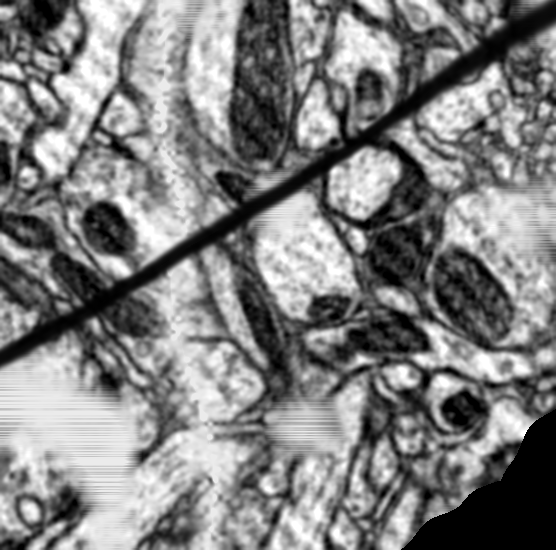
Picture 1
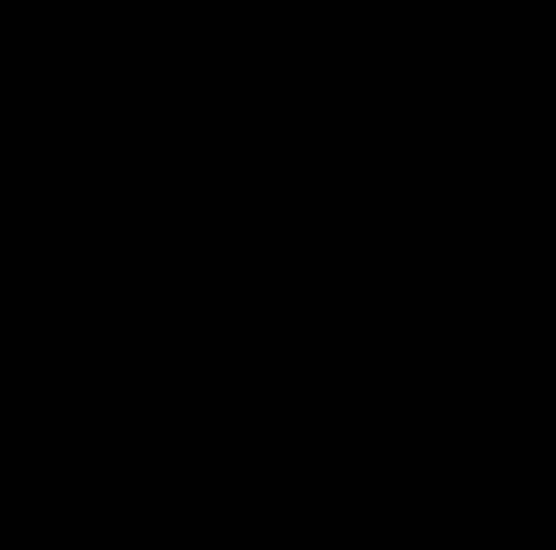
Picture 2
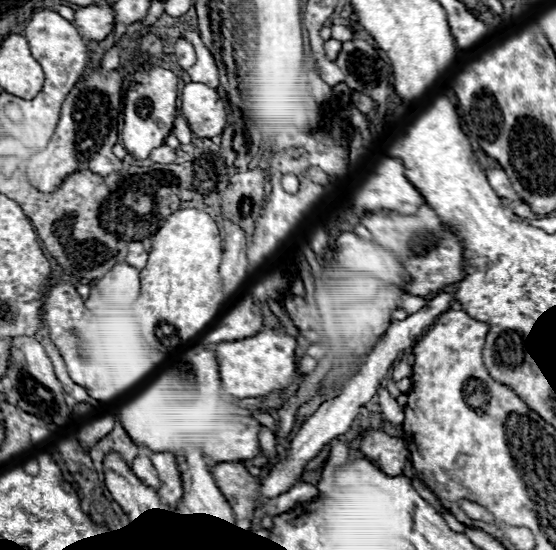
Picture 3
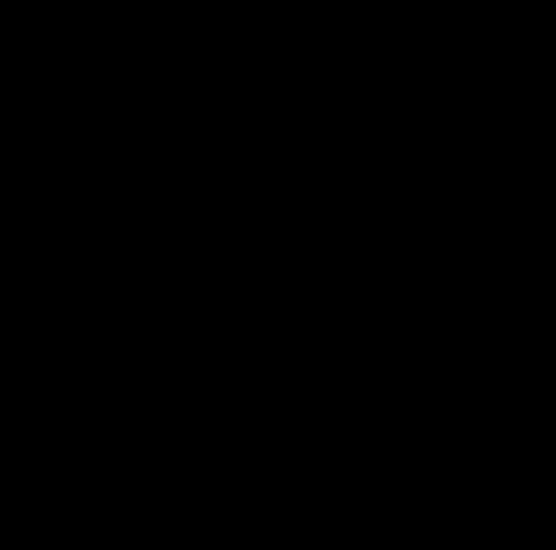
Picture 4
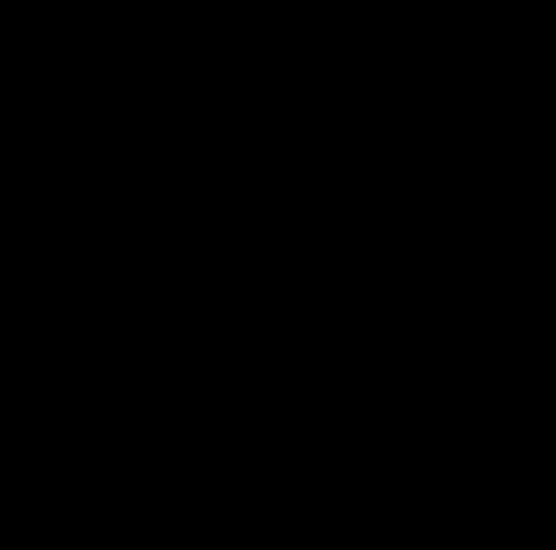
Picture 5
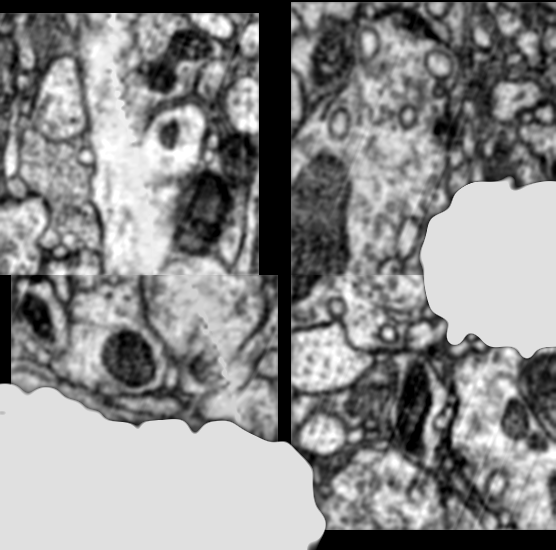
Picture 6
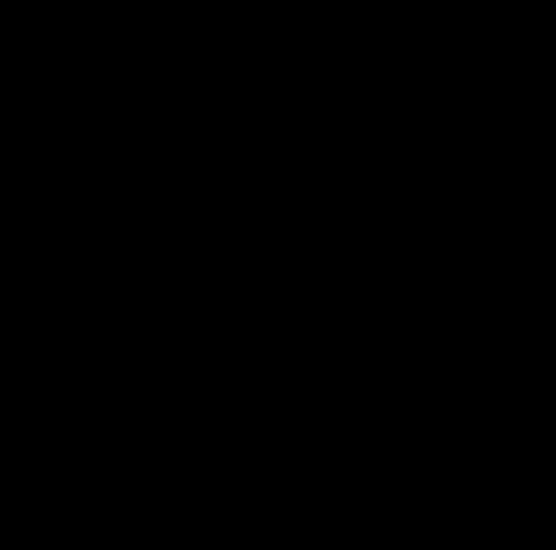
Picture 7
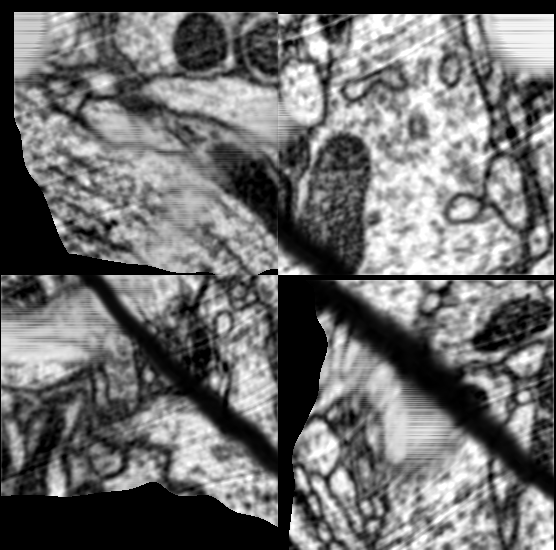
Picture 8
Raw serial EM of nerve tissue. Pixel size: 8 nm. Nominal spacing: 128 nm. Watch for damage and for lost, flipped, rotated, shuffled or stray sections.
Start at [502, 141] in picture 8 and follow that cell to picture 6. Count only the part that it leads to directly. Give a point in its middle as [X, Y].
[456, 158]

